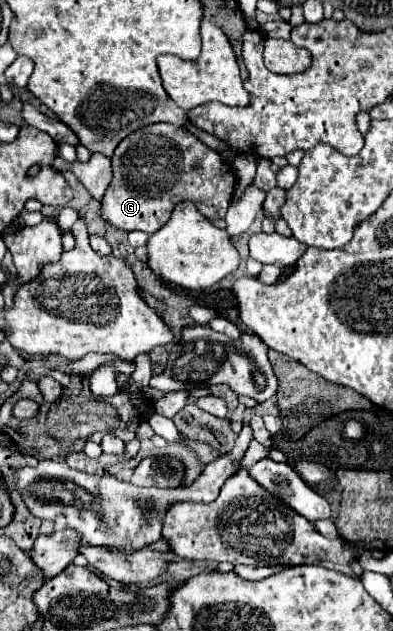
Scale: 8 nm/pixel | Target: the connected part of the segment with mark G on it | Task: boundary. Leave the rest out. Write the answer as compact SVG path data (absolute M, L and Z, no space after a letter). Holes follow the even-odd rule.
M153 123L131 133L117 145L111 161L113 181L101 199L99 213L109 225L123 231L143 231L147 235L159 231L181 201L195 203L207 219L223 219L235 191L231 165L195 135L171 123ZM197 157L203 161L201 171L191 167Z

